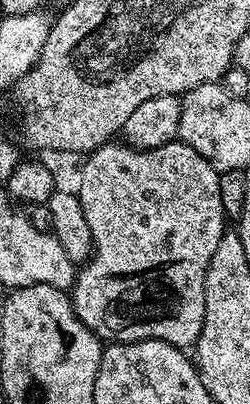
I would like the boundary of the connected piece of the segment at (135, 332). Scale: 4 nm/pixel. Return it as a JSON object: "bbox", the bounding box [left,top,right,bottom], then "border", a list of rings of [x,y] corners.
{"bbox":[72,141,228,349],"border":[[[111,141],[95,151],[89,152],[81,160],[82,172],[78,175],[78,188],[76,194],[80,205],[84,209],[84,218],[88,221],[88,229],[92,229],[94,250],[90,258],[81,264],[76,275],[76,282],[72,288],[72,302],[78,313],[80,322],[90,328],[90,332],[98,336],[107,344],[135,343],[145,339],[168,341],[168,345],[190,349],[197,344],[200,329],[204,325],[204,309],[206,308],[206,270],[212,261],[212,253],[216,253],[216,245],[220,245],[220,237],[228,230],[228,220],[224,213],[224,205],[220,205],[220,172],[209,163],[196,149],[187,143],[175,141],[168,145],[160,145],[156,149],[139,151],[122,141]]]}

